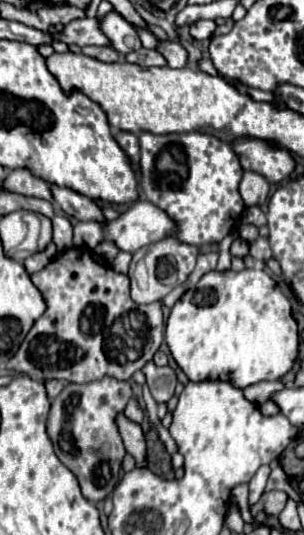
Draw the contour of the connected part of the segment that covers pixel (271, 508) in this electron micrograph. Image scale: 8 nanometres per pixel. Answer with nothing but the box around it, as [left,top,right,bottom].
[249,492,287,516]

